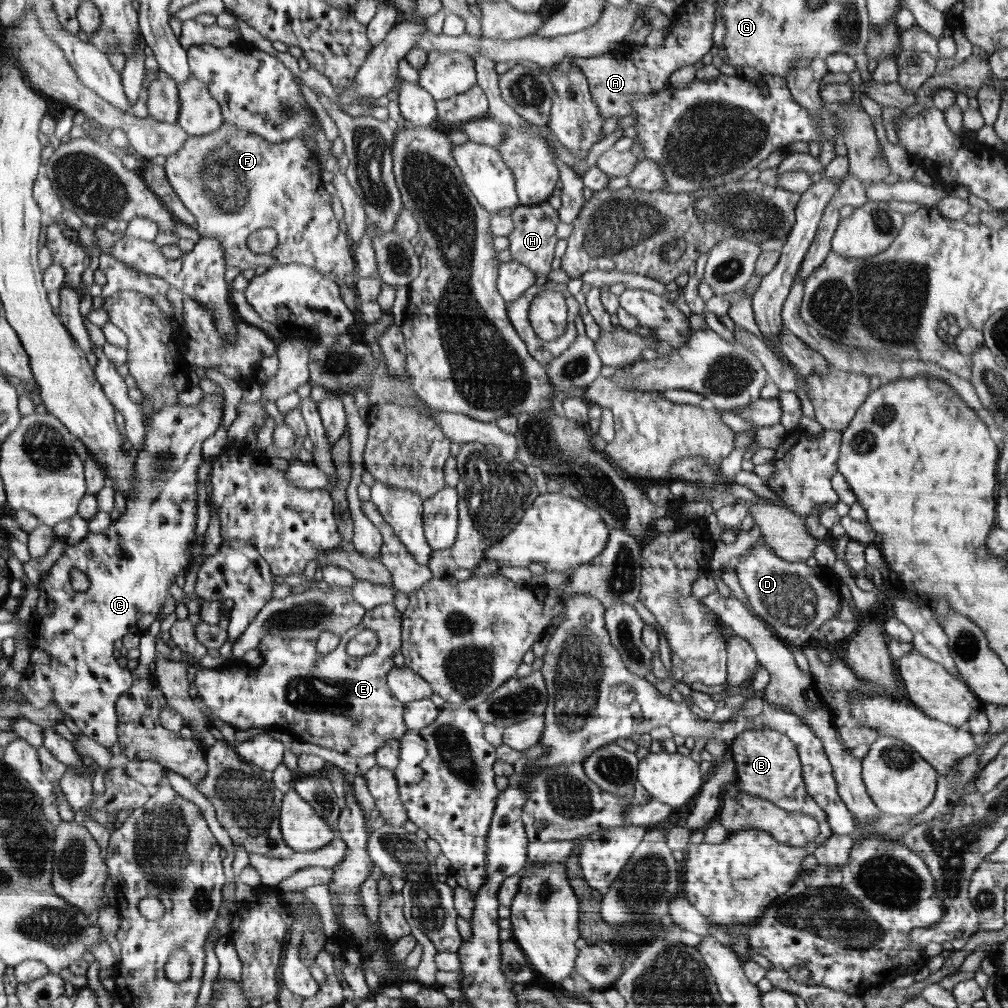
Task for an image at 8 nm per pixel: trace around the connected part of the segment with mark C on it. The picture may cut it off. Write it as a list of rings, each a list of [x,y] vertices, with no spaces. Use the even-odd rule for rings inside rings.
[[[204,393],[198,406],[168,406],[152,414],[143,445],[134,456],[133,489],[127,498],[125,512],[104,532],[88,534],[78,544],[65,547],[64,554],[37,585],[38,604],[26,629],[31,654],[28,667],[22,672],[17,694],[28,698],[28,702],[36,708],[56,705],[63,714],[70,716],[82,733],[108,749],[120,738],[117,702],[132,686],[132,676],[118,662],[110,660],[110,652],[114,650],[114,642],[128,632],[148,632],[148,628],[152,628],[152,622],[166,602],[170,584],[178,576],[185,576],[190,564],[188,548],[196,532],[202,442],[222,424],[222,400],[224,398],[218,393]],[[73,568],[89,577],[90,586],[83,594],[72,585]]]

